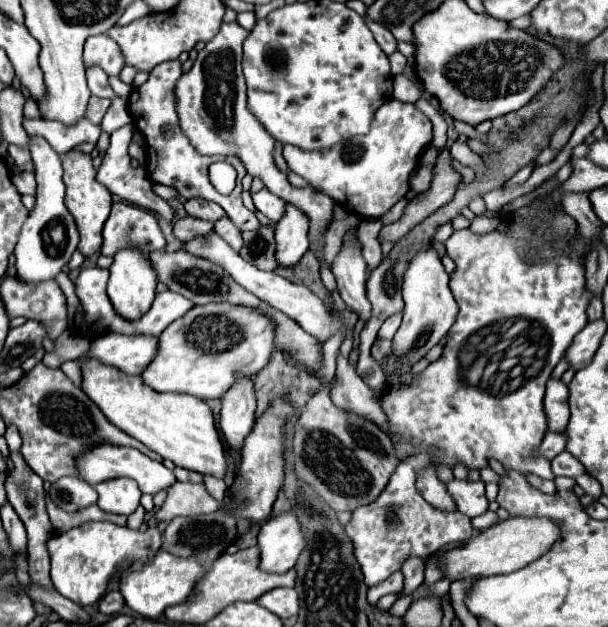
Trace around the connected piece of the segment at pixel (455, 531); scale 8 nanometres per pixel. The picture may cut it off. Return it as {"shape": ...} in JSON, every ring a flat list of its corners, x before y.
{"shape":[[419,453,399,463,379,499,373,501,371,505,355,509,351,521,345,527,347,537,353,543,355,559,363,571,367,587,383,583,391,573,399,571,409,557,427,559,429,555,439,551,439,547,445,547,455,541,467,541,473,537,471,521,465,515,461,515,459,511,455,513,439,511,421,499,415,487,415,479,417,471,423,469,429,461,431,461,429,453,423,455]]}

